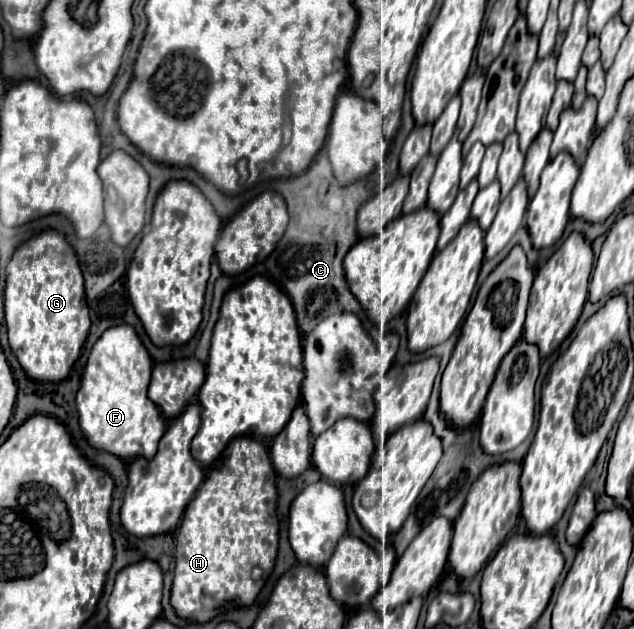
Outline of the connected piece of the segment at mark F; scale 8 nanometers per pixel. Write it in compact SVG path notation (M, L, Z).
M112 326L96 340L76 394L80 428L94 448L112 452L120 458L132 458L138 454L152 458L156 454L158 440L166 430L166 420L146 394L150 370L152 358L132 326Z

